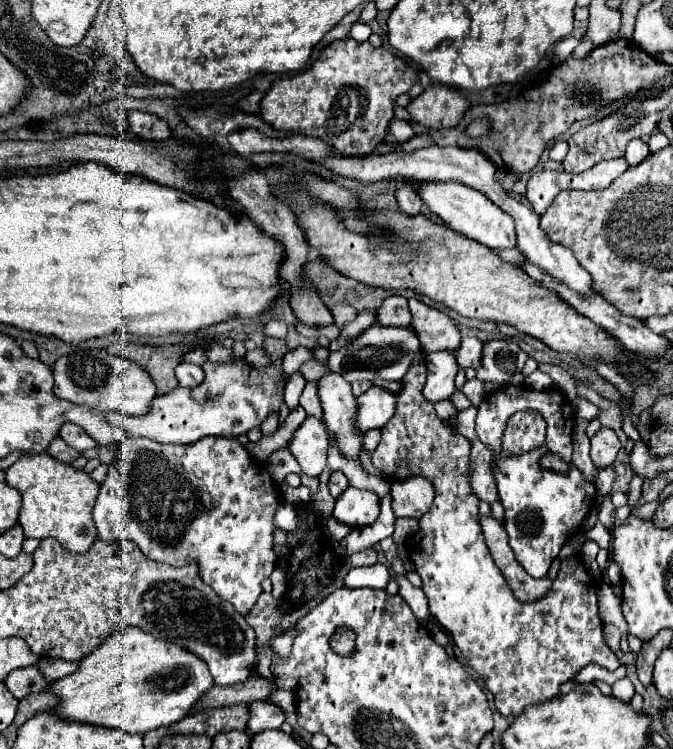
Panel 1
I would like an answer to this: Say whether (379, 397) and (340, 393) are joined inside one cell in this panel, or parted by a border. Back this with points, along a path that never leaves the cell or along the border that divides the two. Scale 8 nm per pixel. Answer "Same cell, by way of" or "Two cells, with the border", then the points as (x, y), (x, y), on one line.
Two cells, with the border (356, 397), (358, 410), (356, 411), (354, 419), (355, 430), (360, 435), (362, 435)

